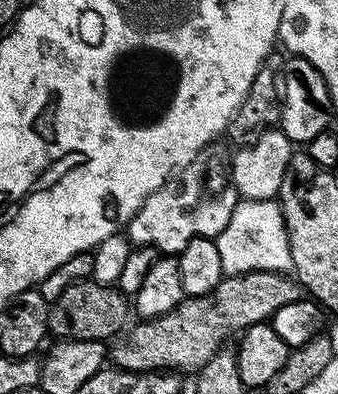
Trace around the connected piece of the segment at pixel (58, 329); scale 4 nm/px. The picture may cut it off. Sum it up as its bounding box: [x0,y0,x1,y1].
[48,279,131,343]

